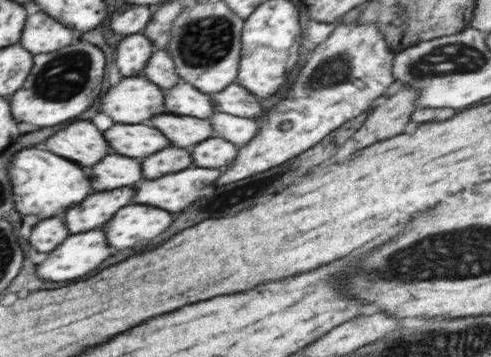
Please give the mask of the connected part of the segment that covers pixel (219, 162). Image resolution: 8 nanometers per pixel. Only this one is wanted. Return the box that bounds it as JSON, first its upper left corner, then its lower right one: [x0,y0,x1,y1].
[193,139,237,167]

